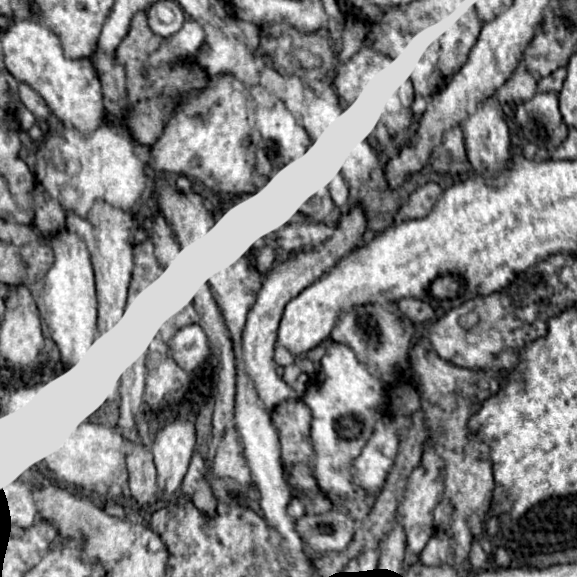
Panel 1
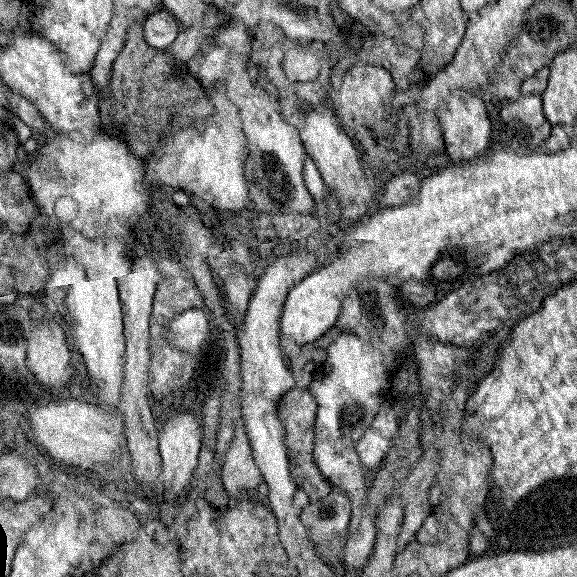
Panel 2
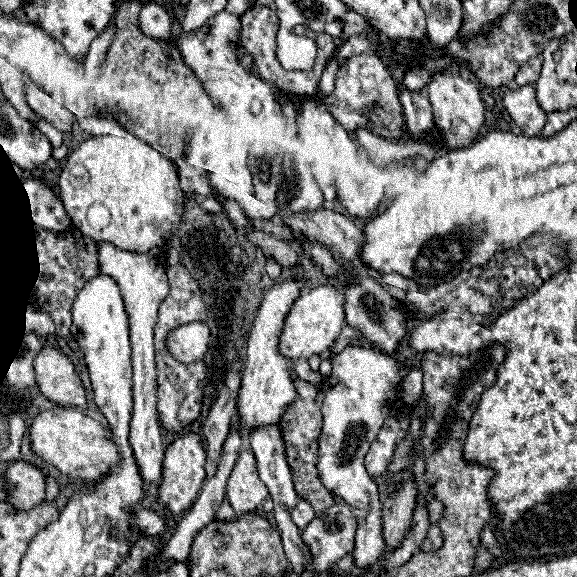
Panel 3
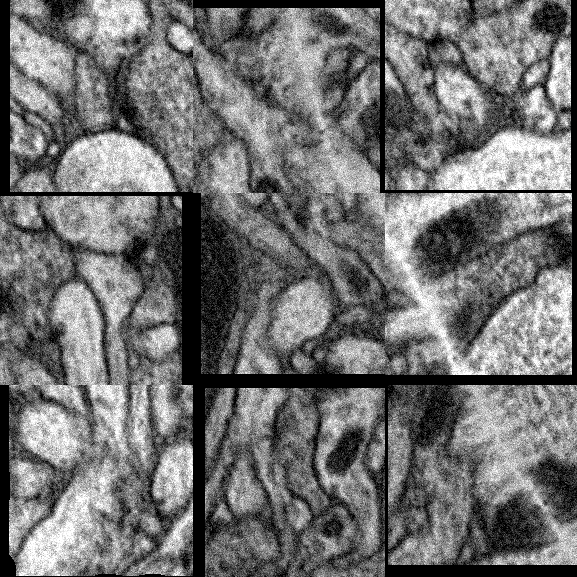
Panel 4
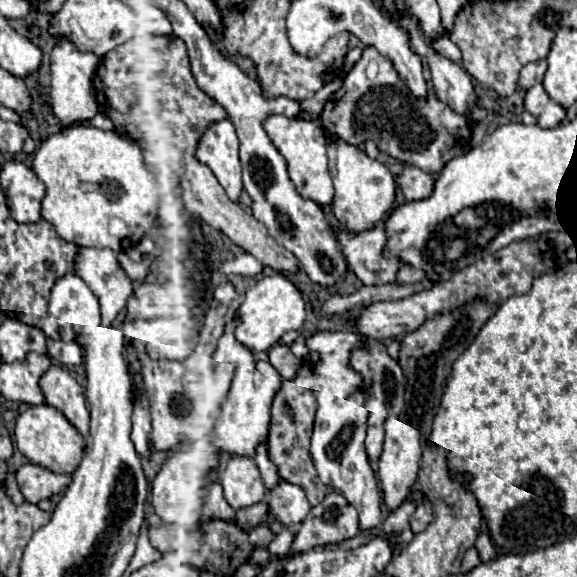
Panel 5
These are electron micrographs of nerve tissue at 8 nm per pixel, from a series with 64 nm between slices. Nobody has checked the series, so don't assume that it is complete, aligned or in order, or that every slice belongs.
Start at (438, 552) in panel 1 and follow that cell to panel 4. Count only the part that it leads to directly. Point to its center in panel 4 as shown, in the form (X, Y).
(417, 521)

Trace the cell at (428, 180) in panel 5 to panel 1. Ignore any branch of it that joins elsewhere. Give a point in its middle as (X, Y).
(424, 201)

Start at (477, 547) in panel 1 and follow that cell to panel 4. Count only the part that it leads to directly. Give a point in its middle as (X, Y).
(468, 553)

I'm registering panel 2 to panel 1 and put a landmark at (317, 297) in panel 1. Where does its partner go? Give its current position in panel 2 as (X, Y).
(321, 284)

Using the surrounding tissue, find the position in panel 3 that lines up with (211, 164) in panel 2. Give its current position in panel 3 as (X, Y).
(218, 154)

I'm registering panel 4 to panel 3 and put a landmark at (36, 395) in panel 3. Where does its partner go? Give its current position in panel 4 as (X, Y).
(30, 392)

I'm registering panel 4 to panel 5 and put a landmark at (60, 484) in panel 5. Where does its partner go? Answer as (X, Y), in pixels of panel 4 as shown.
(60, 478)

